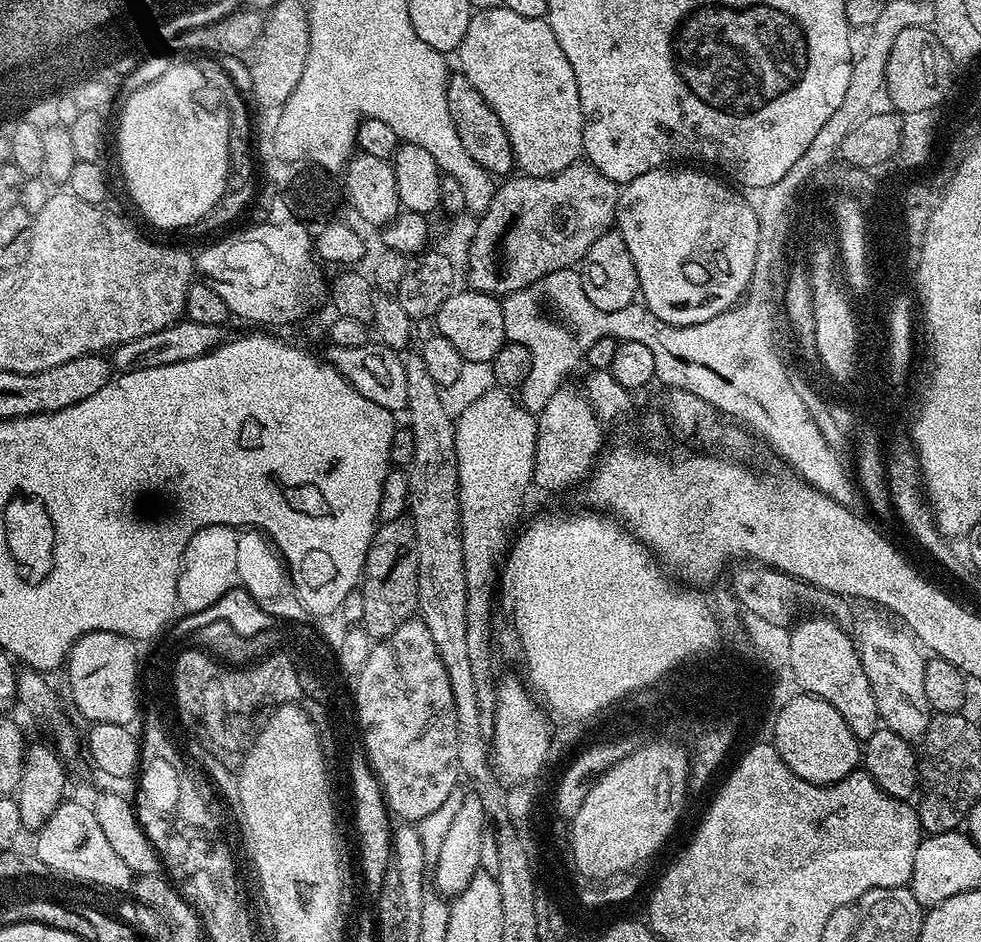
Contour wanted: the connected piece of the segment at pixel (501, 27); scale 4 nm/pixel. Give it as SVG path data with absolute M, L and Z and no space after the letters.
M491 8L473 11L470 26L466 26L466 38L458 49L459 71L482 94L494 114L506 126L510 146L516 155L516 168L526 176L552 176L577 163L584 150L584 111L578 98L578 82L558 38L554 38L547 19L522 18L509 8Z

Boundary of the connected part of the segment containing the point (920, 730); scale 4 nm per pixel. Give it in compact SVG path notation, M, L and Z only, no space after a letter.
M864 616L856 624L854 643L866 670L870 690L874 690L874 702L878 702L883 727L916 742L923 737L934 715L926 702L926 689L922 683L926 656L921 645L907 631L892 624L887 624L880 616Z

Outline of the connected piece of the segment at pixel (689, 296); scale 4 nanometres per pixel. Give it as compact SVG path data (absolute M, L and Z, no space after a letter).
M671 167L655 168L652 172L634 178L629 184L619 189L620 200L616 203L615 227L622 234L630 256L634 258L634 266L640 283L639 295L643 303L662 322L670 322L674 326L694 326L714 318L718 314L735 308L741 303L742 297L749 291L752 271L754 270L755 254L758 253L760 218L755 207L751 208L738 193L735 187L727 188L720 180L707 176L704 172L671 172Z

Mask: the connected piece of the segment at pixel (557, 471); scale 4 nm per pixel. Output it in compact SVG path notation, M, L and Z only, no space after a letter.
M563 388L556 392L536 416L535 470L532 479L535 487L548 492L564 490L576 480L587 477L604 446L603 427L596 417L595 408L585 395L568 391Z

